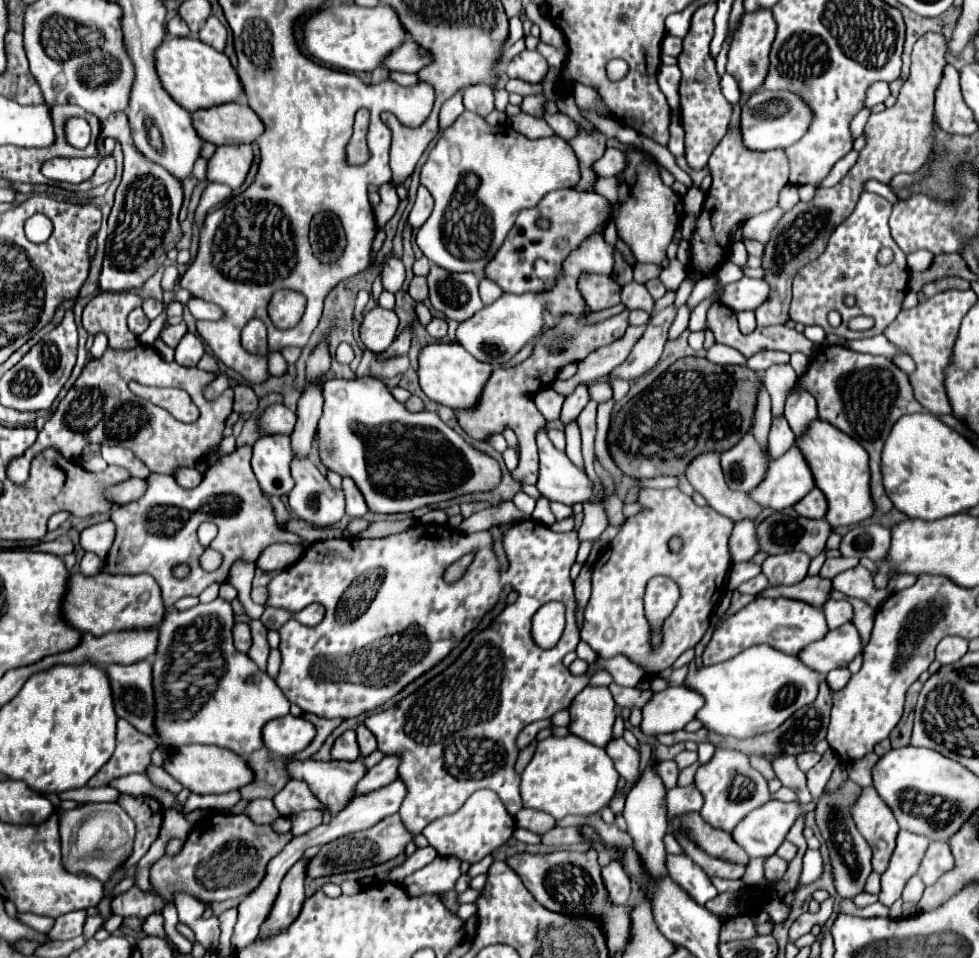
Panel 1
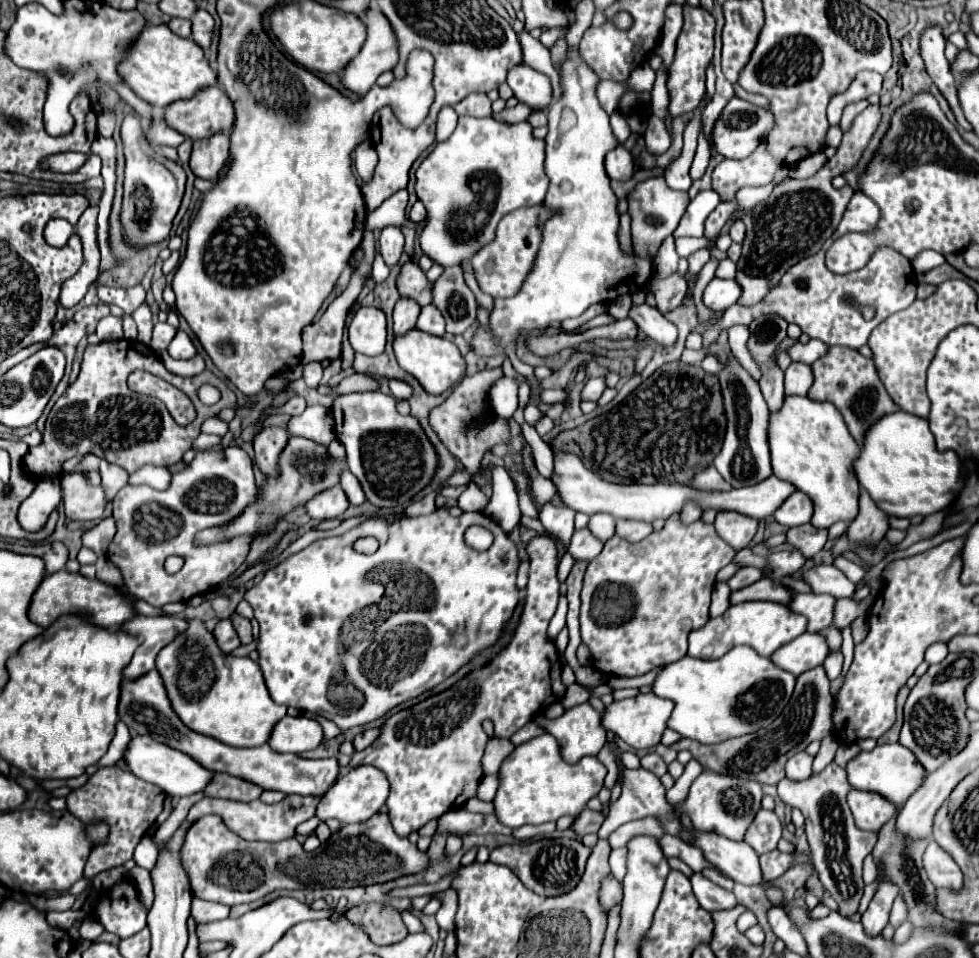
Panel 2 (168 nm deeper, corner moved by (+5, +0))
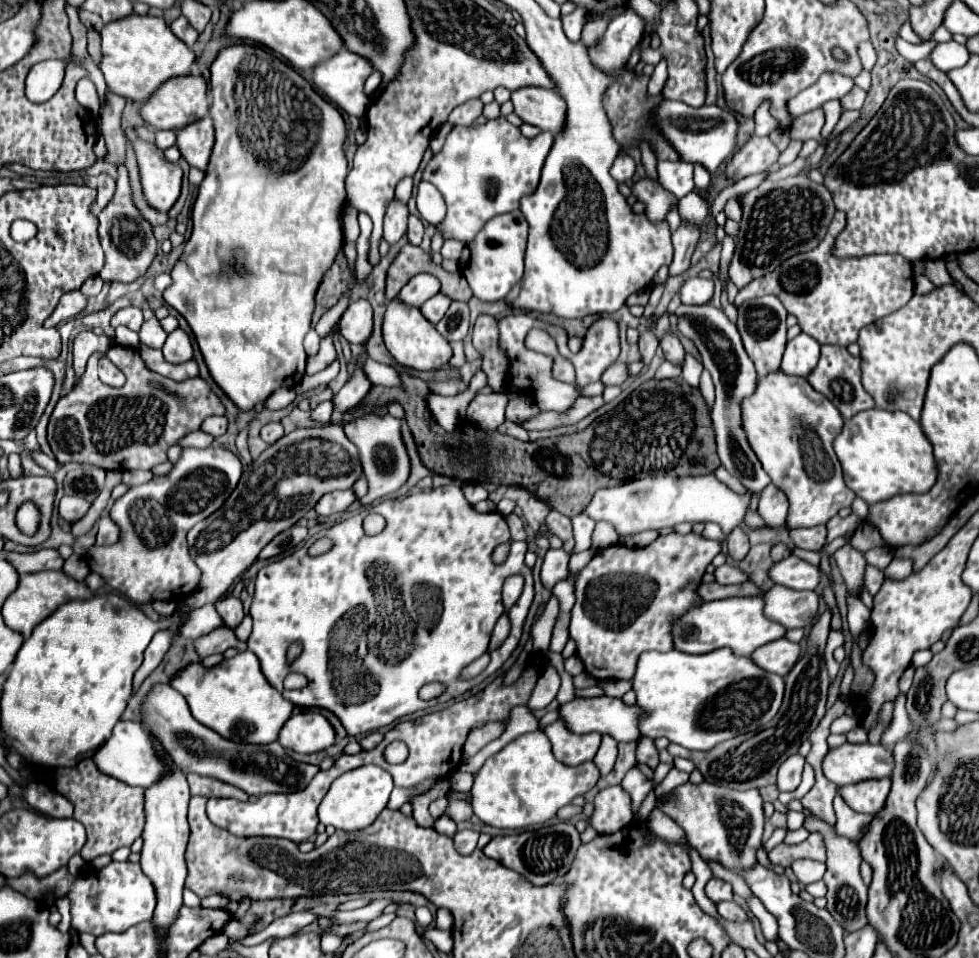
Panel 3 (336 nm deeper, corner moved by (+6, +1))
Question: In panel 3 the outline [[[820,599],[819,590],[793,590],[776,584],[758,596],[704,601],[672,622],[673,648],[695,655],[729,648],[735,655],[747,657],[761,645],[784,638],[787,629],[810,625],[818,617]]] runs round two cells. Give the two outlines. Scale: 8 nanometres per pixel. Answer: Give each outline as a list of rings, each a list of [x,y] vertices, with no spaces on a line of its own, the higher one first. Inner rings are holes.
[[[776,584],[761,596],[765,617],[786,630],[804,628],[818,617],[819,590],[793,590]]]
[[[761,595],[701,602],[700,606],[693,606],[681,618],[672,622],[673,648],[695,655],[729,648],[735,655],[747,657],[761,645],[782,639],[786,634],[785,627],[765,617],[763,607]]]

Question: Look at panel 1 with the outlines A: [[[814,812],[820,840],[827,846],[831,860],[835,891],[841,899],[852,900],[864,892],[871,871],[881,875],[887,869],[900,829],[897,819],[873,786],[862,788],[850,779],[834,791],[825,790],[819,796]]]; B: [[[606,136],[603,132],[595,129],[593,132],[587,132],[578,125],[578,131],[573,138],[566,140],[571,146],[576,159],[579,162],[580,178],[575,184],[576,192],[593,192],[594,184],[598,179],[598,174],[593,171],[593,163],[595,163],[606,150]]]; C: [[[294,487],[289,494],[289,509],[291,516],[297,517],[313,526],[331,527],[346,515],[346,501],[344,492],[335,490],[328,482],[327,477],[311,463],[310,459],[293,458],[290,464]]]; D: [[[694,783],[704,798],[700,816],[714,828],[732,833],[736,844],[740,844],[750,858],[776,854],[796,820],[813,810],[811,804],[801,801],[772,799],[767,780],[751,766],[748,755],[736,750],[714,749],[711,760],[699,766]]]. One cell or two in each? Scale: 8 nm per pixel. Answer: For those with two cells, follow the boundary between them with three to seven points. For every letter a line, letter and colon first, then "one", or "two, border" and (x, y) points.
A: two, border (862, 788), (851, 806), (851, 816), (859, 833), (870, 848), (872, 870)
B: one
C: one
D: two, border (771, 799), (752, 810), (732, 832)

